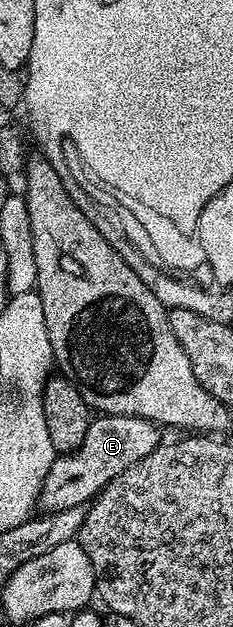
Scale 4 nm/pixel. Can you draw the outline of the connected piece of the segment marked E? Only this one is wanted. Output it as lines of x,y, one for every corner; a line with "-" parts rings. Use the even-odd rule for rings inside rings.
96,415
85,434
85,442
81,442
79,449
56,455
49,466
45,482
39,491
38,507
47,514
66,508
83,508
102,492
105,485
113,482
113,478
151,453
161,443
159,432
160,425
140,416

